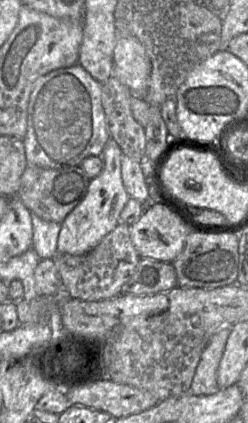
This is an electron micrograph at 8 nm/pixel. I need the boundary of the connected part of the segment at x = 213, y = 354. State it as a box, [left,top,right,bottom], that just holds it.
[190,327,232,396]

